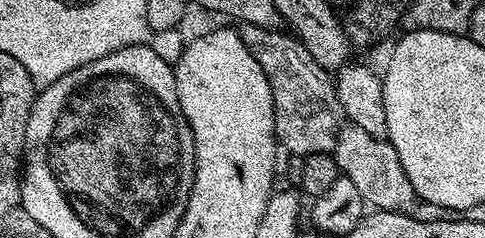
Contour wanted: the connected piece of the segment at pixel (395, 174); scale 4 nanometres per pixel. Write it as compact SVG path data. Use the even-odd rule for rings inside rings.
M353 123L340 126L339 136L333 152L342 178L353 181L353 186L361 193L364 204L377 211L406 212L407 207L417 203L413 185L409 185L409 177L405 177L405 169L401 169L401 161L397 157L397 149L386 139L378 139L365 129L359 129Z

